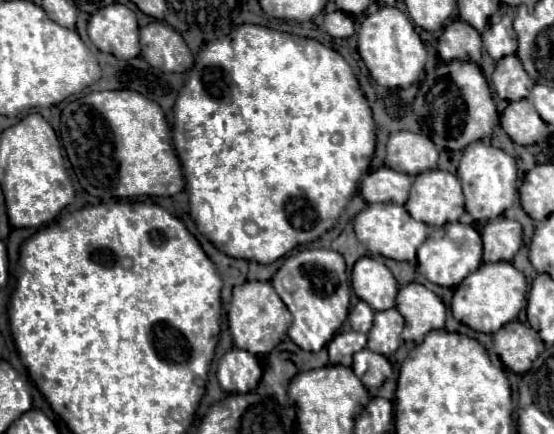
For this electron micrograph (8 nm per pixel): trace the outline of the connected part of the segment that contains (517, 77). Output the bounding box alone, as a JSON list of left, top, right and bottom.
[493,55,535,101]

